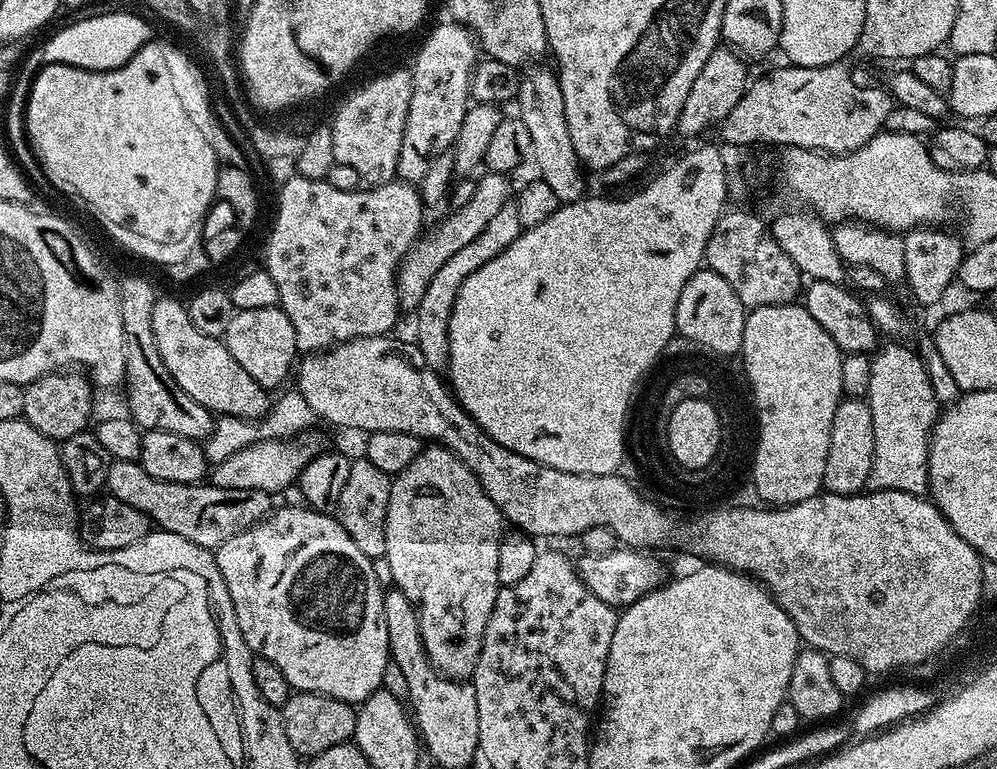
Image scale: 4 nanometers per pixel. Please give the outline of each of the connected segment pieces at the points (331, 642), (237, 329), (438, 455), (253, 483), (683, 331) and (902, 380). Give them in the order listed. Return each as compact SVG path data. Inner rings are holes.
M307 506L300 508L280 508L269 512L266 519L255 524L252 528L242 530L242 534L234 534L226 542L222 542L220 548L215 549L216 565L226 582L226 590L230 594L230 602L234 606L234 614L238 618L238 630L242 630L242 638L246 646L256 656L266 658L286 674L286 682L291 688L298 692L317 692L338 698L342 702L353 706L363 704L370 694L381 691L383 675L386 666L390 661L390 649L388 647L388 627L384 617L384 592L378 579L374 576L372 569L372 560L354 542L350 542L350 534L342 530L340 521L335 515L326 512L315 512L314 509Z
M279 306L237 312L222 339L230 354L234 354L234 362L238 362L238 366L242 366L242 370L246 370L246 374L258 382L258 386L269 390L275 390L287 378L288 371L291 368L293 371L298 360L294 326Z
M421 447L418 458L414 458L406 470L392 476L383 557L389 560L393 585L406 594L416 608L428 660L452 680L467 681L476 668L486 622L502 587L498 582L498 550L505 532L506 521L498 506L490 502L475 474L446 447Z
M300 434L295 438L285 438L283 440L255 440L253 444L248 444L242 450L230 454L230 458L215 461L210 468L210 483L214 486L222 486L222 490L262 490L279 494L283 488L288 488L299 481L302 470L312 460L316 459L322 451L320 440L313 434Z
M704 266L688 279L686 286L682 286L682 294L676 307L676 330L692 344L701 344L720 356L735 357L742 346L745 315L744 304L738 294L734 294L730 282L726 282L722 274Z
M888 342L871 357L870 390L866 399L870 418L874 418L874 462L870 466L868 488L882 492L902 490L906 494L924 496L928 492L928 446L932 443L932 430L938 419L938 401L919 351L896 343L900 342Z

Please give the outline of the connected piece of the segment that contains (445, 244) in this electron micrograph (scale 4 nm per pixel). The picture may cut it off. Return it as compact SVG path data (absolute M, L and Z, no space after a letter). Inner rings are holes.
M485 171L483 175L476 180L476 189L470 202L456 206L445 220L438 221L432 229L429 227L404 257L400 271L396 273L401 309L416 309L422 302L422 294L426 294L426 286L430 286L434 279L434 274L438 274L438 270L442 270L442 266L446 266L446 262L450 262L450 258L462 250L462 246L474 242L474 238L478 238L478 234L482 234L482 230L486 230L489 222L497 216L498 210L510 203L514 188L508 185L509 177L503 172Z

